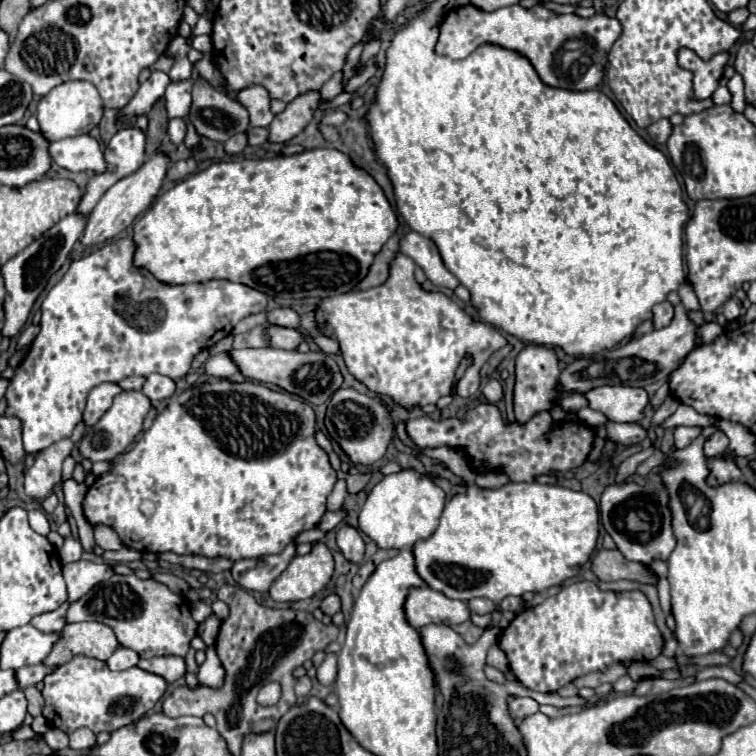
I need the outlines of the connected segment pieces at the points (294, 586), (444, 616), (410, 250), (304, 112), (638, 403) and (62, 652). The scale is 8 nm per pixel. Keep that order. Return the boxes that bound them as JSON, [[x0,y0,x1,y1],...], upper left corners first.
[[270,541,334,601],[404,585,470,629],[400,231,458,289],[268,91,320,143],[584,385,648,423],[44,623,118,667]]

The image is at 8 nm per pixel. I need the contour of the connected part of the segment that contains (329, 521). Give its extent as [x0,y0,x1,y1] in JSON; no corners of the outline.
[318,510,346,532]

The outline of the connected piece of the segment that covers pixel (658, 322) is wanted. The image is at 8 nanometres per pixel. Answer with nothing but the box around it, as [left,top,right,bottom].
[652,301,674,329]

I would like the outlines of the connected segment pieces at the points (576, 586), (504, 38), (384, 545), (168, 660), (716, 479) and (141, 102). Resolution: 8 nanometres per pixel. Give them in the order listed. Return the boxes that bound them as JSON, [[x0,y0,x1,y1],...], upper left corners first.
[[498,581,664,693],[436,5,620,91],[360,469,446,549],[140,657,186,683],[708,459,740,487],[118,71,170,123]]

